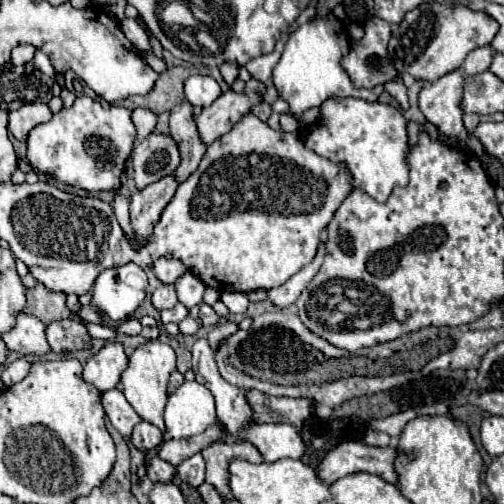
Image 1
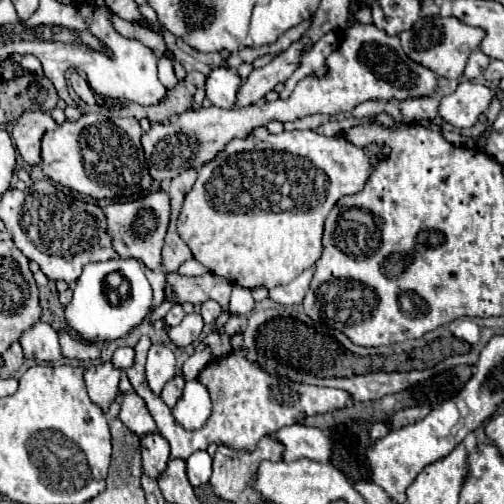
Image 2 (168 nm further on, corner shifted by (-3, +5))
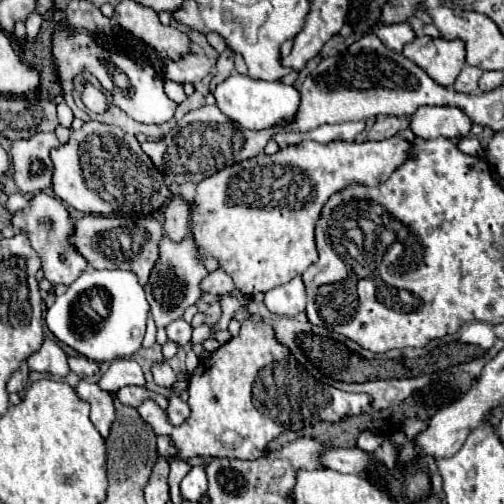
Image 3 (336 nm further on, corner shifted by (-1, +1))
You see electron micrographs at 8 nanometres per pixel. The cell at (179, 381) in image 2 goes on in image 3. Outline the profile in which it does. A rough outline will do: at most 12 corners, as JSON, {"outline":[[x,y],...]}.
{"outline":[[178,395],[170,397],[168,419],[182,425],[188,419],[190,407]]}

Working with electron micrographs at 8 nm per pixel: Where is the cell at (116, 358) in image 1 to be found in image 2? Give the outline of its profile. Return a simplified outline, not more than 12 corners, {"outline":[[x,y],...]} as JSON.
{"outline":[[90,365],[84,381],[104,411],[118,397],[122,369]]}

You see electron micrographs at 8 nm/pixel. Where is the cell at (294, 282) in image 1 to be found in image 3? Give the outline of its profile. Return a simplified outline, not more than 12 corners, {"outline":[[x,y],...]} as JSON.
{"outline":[[300,277],[264,293],[264,305],[276,315],[294,317],[306,307]]}

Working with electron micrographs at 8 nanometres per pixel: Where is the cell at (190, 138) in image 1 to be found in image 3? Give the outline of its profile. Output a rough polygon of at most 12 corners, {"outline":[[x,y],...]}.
{"outline":[[180,197],[164,209],[164,231],[180,241],[186,235],[188,203]]}

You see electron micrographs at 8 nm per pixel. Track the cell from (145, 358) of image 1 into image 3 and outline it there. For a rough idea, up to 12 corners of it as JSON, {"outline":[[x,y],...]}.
{"outline":[[166,361],[154,365],[156,385],[164,389],[176,385],[176,373]]}

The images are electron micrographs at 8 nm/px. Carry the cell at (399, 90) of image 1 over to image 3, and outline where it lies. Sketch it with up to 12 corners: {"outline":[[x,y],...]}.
{"outline":[[475,137],[462,138],[457,147],[463,153],[483,158],[485,153]]}

